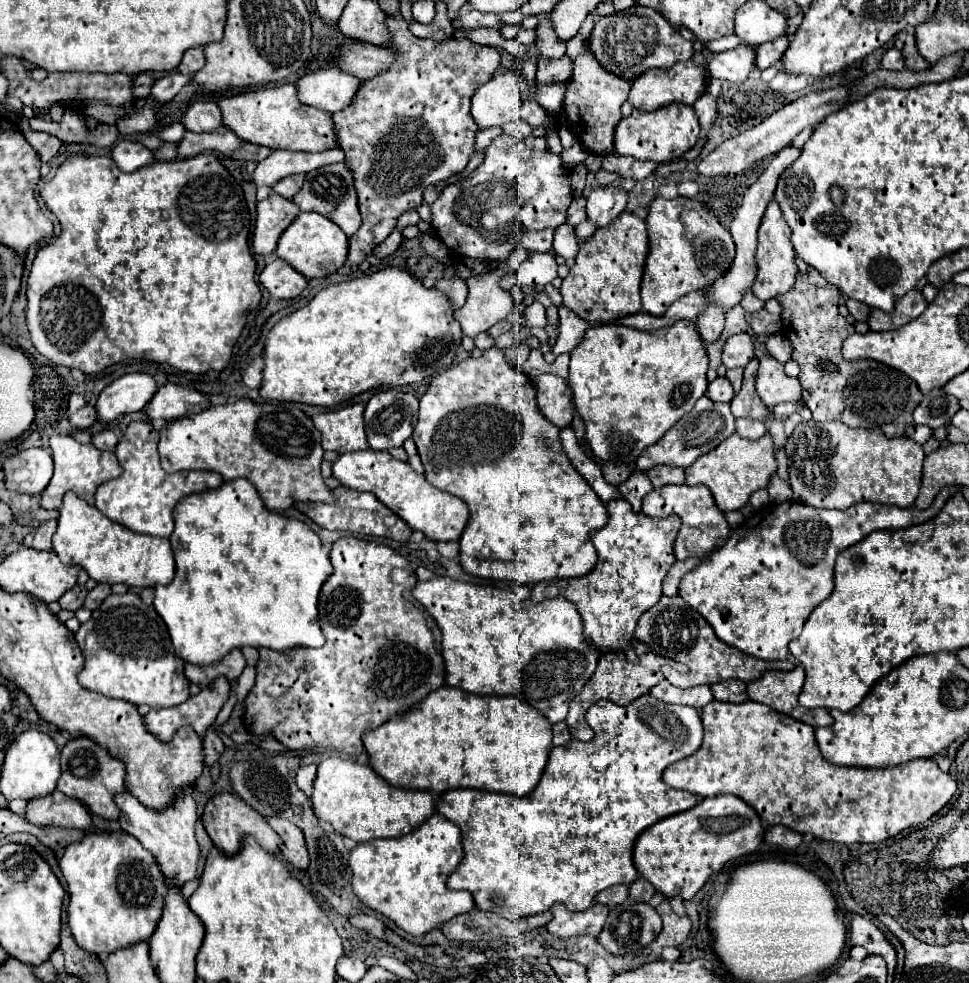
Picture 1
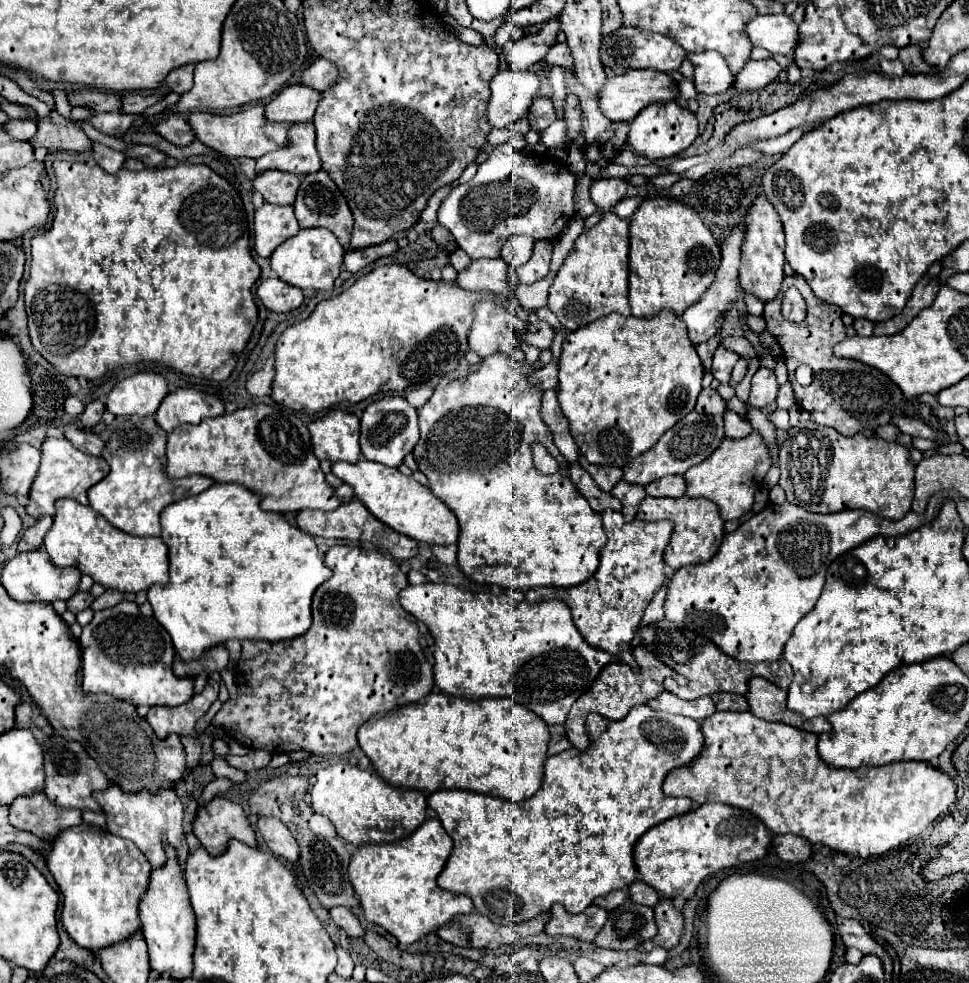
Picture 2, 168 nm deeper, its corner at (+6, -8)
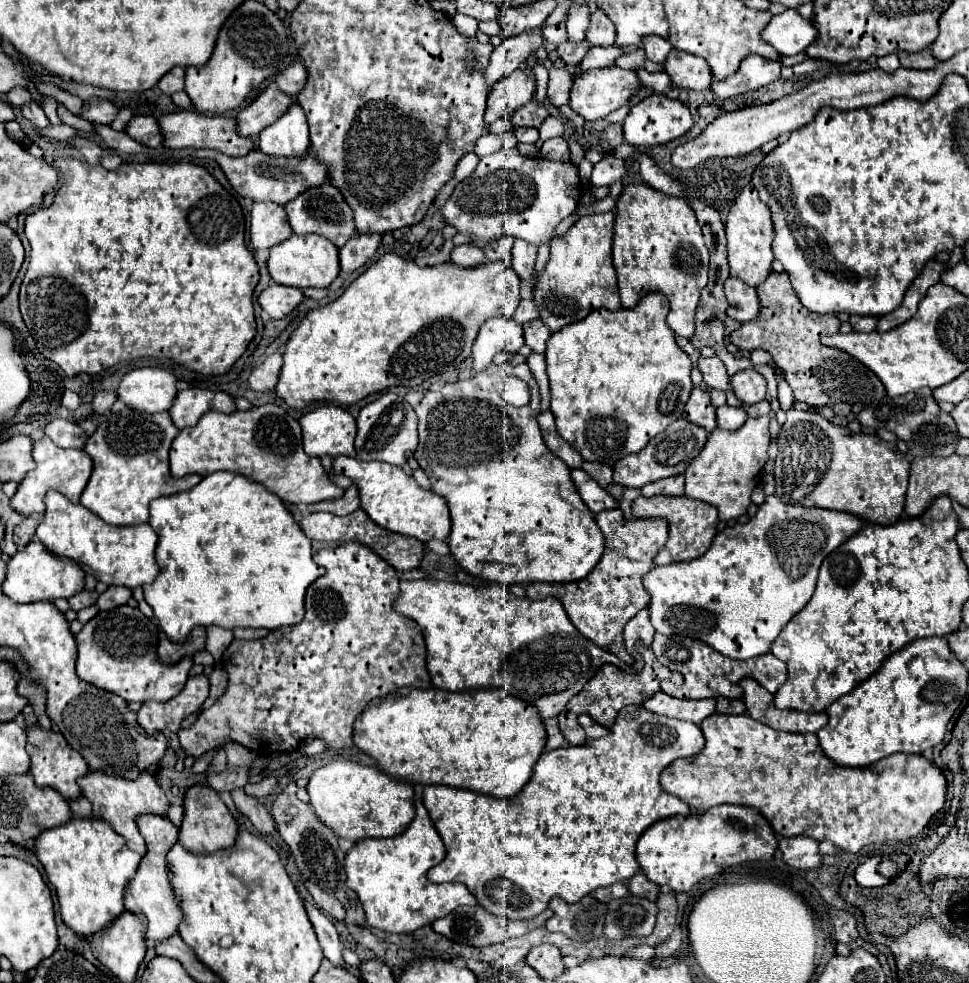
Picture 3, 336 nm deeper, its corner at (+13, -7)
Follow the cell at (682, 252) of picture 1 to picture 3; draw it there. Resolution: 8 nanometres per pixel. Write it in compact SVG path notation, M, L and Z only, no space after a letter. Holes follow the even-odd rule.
M646 183L626 185L616 203L614 219L614 243L612 243L612 263L618 277L618 291L622 307L630 309L638 299L650 291L662 291L670 304L668 325L678 336L685 338L694 333L694 311L698 307L700 289L708 283L708 249L702 239L702 231L696 223L696 215L682 197L666 195L658 189L652 189Z

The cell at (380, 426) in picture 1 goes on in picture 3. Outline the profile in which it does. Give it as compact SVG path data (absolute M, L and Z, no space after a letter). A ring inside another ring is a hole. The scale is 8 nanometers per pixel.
M384 393L376 401L368 403L356 417L356 425L356 453L364 461L386 461L402 467L418 447L418 417L412 405L396 393Z

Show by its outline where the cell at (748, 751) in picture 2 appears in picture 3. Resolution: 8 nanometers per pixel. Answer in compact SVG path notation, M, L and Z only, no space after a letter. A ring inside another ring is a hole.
M714 713L714 715L710 715L708 719L704 719L700 723L700 729L702 729L702 733L706 737L706 745L704 745L702 753L698 757L686 759L686 761L674 761L668 769L662 771L662 777L660 777L662 789L668 791L670 795L680 797L682 801L686 801L688 807L692 809L692 813L704 813L710 807L716 807L716 805L722 805L722 803L748 805L748 807L756 807L772 823L772 829L780 837L806 835L806 837L812 837L816 841L828 839L836 847L842 847L844 851L858 853L862 847L872 845L872 843L898 843L898 841L908 841L908 839L916 837L928 825L928 821L944 807L946 779L944 779L942 771L932 761L928 761L924 755L890 755L886 759L880 759L878 763L872 763L870 767L844 767L844 765L836 765L834 761L830 761L824 755L824 751L820 749L816 733L780 733L780 731L774 731L772 727L768 727L764 723L756 723L756 719L750 719L748 715L722 715L722 713Z

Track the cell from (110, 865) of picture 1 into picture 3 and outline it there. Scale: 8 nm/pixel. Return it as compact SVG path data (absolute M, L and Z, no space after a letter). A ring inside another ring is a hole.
M72 817L60 827L38 835L34 853L54 885L64 923L82 937L92 937L124 911L124 887L134 877L140 855L132 851L106 821L96 817Z

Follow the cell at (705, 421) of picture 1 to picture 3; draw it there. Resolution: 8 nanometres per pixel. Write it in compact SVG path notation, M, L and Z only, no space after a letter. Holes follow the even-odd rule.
M678 419L678 421L670 423L660 435L650 439L650 443L642 451L622 457L614 465L614 483L622 485L622 487L640 489L646 483L654 483L654 481L664 479L664 477L680 475L680 473L686 471L690 461L702 451L706 439L708 439L708 431L706 429L702 429L702 427L694 425L694 423L688 423L686 419Z

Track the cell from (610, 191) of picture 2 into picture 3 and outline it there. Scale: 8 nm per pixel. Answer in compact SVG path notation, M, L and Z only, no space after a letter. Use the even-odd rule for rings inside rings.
M606 153L592 169L592 177L590 177L590 183L594 187L598 185L610 185L618 179L624 177L624 161L618 159L614 153Z

